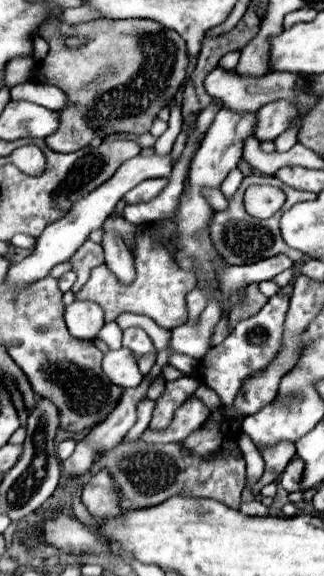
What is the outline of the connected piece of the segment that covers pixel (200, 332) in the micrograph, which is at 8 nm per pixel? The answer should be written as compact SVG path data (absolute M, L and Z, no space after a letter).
M209 302L195 324L183 324L183 326L177 326L175 330L171 330L173 332L171 348L161 350L157 354L157 364L165 366L171 350L177 350L177 352L193 356L195 360L201 360L205 356L205 352L211 348L211 338L213 338L213 332L215 332L215 326L219 320L221 320L221 310L219 310L217 302Z

